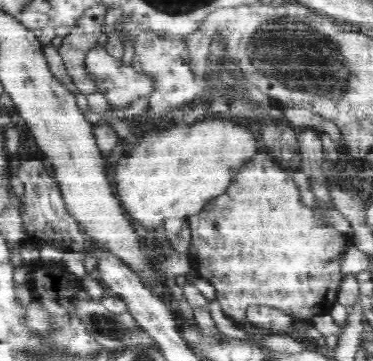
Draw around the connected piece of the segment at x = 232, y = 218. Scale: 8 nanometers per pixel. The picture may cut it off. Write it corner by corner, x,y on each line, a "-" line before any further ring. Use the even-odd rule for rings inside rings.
257,152
236,171
235,180
227,187
227,192
209,200
203,210
188,221
191,246
187,254
191,270
214,286
214,299
222,313
238,325
246,322
247,310
253,304
279,308
293,318
311,319
329,314
343,280
341,258
348,246
347,238
343,237
342,230
321,225
313,209
301,202
293,176
275,162
267,153

